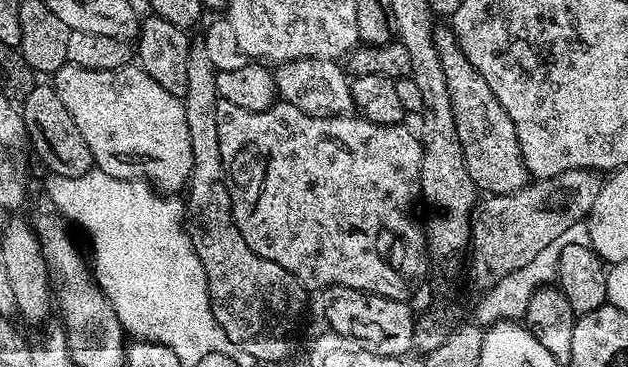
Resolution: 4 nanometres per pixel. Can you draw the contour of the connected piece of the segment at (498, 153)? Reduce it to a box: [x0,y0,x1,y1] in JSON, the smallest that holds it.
[433,25,531,195]

